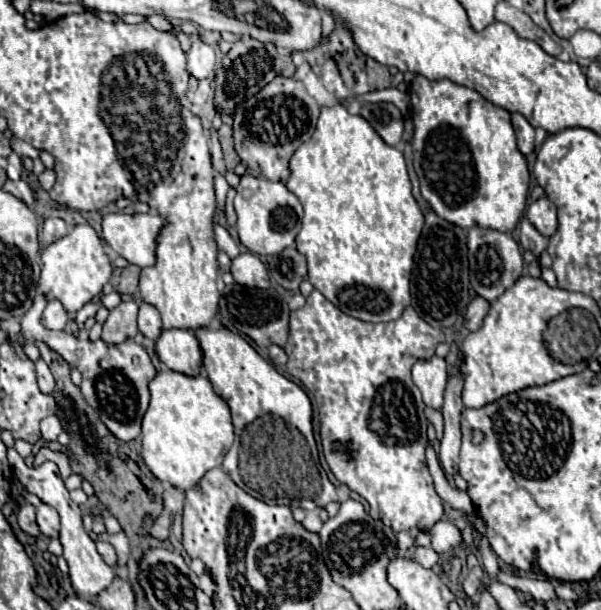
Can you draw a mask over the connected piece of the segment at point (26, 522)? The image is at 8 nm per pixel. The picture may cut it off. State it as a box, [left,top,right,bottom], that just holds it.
[16,504,40,536]

